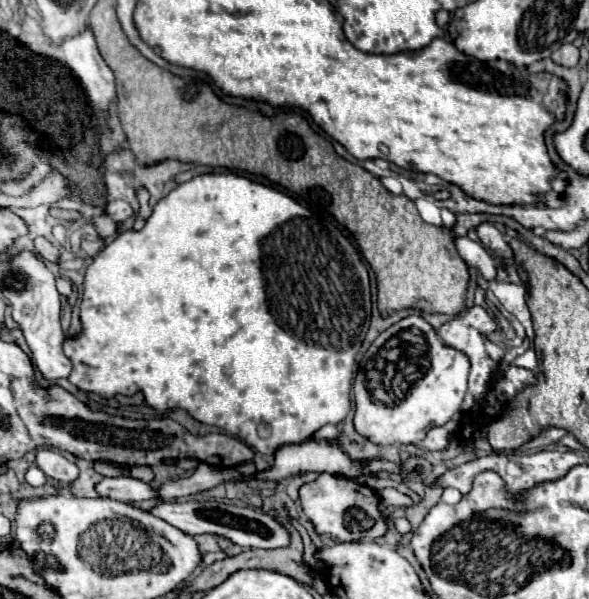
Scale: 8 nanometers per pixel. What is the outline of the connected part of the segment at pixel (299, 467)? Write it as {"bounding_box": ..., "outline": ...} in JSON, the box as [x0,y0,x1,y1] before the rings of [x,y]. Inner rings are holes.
{"bounding_box":[256,439,398,481],"outline":[[[314,439],[306,441],[306,443],[298,443],[298,445],[282,445],[276,453],[274,453],[274,467],[270,467],[268,471],[256,473],[258,479],[264,481],[278,481],[282,477],[288,475],[298,475],[298,473],[306,473],[306,471],[316,471],[316,473],[330,473],[336,477],[358,477],[360,473],[376,473],[376,471],[390,471],[390,473],[398,473],[398,465],[390,463],[390,461],[380,461],[374,459],[370,465],[364,465],[362,469],[358,467],[358,463],[354,463],[340,447],[330,447],[330,445],[322,445]]]}

